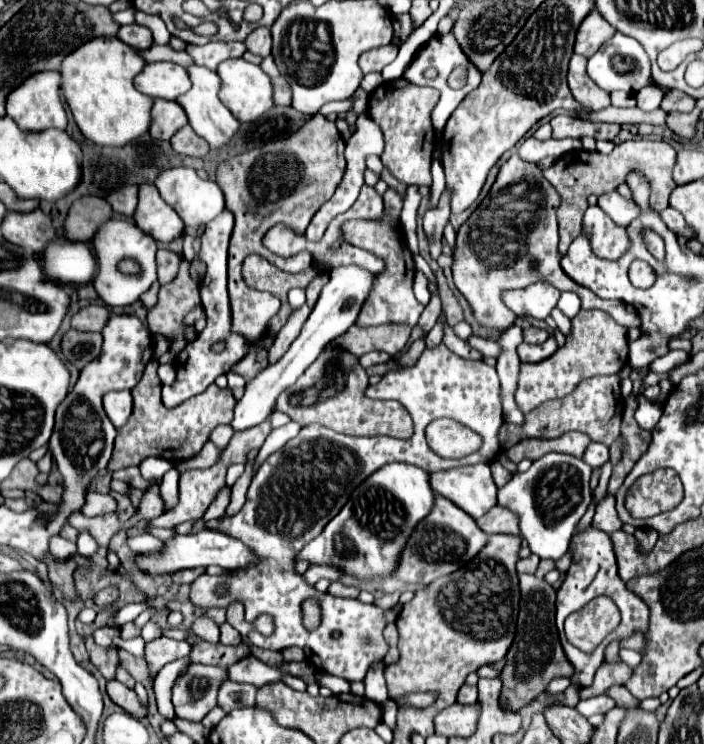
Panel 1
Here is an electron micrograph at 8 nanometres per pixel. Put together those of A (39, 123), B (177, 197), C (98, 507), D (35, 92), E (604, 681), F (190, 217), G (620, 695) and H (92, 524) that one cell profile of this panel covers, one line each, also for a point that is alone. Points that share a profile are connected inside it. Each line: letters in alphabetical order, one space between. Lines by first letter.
A D
B F
C
E
G
H

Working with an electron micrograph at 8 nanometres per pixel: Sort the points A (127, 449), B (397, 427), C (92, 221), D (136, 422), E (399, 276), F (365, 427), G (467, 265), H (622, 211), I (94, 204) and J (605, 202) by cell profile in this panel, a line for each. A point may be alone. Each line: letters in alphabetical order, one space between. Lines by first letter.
A D
B F
C I
E
G
H J

